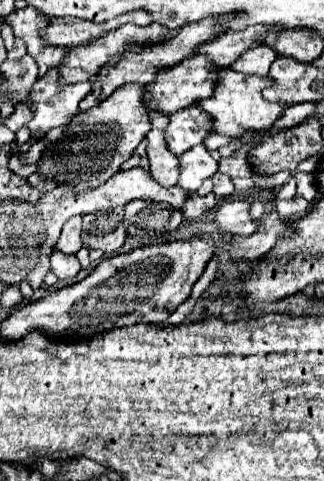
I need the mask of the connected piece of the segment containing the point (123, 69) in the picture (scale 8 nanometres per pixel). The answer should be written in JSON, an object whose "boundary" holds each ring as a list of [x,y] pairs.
{"boundary":[[[205,18],[201,22],[193,22],[193,24],[187,24],[179,30],[177,36],[173,36],[171,40],[167,42],[161,42],[161,44],[149,44],[137,52],[131,52],[131,50],[125,50],[123,54],[119,54],[119,60],[115,64],[105,64],[97,78],[101,82],[101,94],[99,94],[99,100],[105,100],[107,96],[111,96],[119,86],[123,84],[139,84],[139,86],[145,86],[145,82],[149,82],[149,78],[153,78],[153,70],[157,70],[157,66],[171,66],[173,62],[181,62],[181,58],[187,58],[189,54],[195,54],[195,48],[203,42],[209,42],[215,38],[213,34],[213,26],[221,26],[219,22],[213,22],[213,18]]]}

